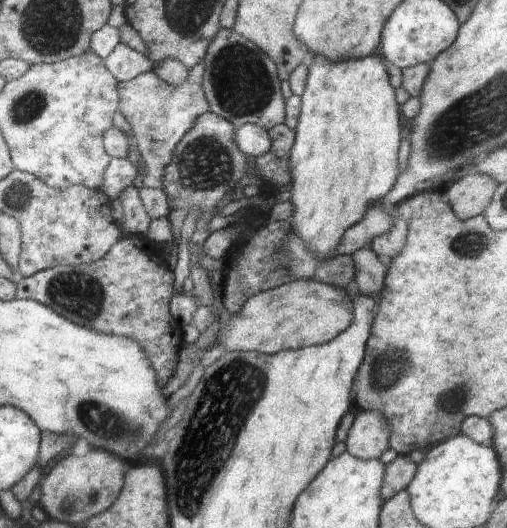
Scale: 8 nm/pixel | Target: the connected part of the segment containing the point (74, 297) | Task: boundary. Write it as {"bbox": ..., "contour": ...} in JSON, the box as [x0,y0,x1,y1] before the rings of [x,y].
{"bbox":[16,236,183,384],"contour":[[[146,236],[126,237],[116,242],[98,260],[79,265],[58,265],[41,270],[17,284],[16,299],[32,299],[52,310],[102,332],[114,332],[136,341],[148,354],[161,384],[176,372],[183,328],[174,320],[169,303],[174,296],[175,274],[169,270],[157,244]]]}

